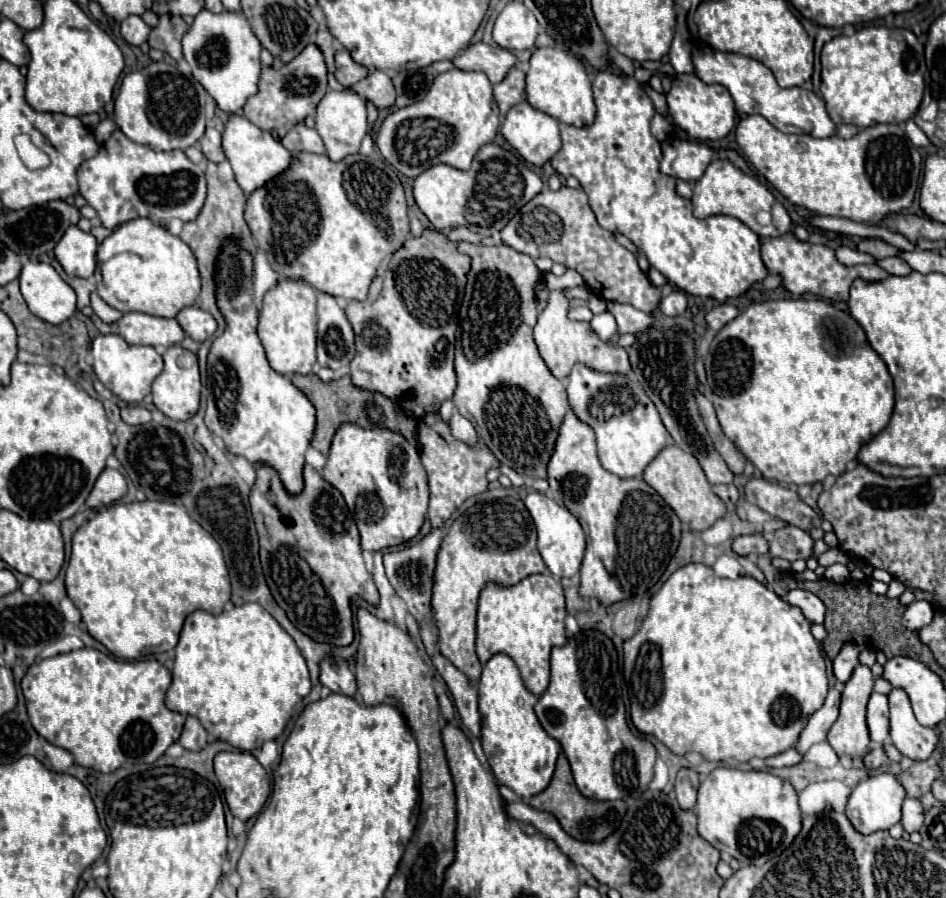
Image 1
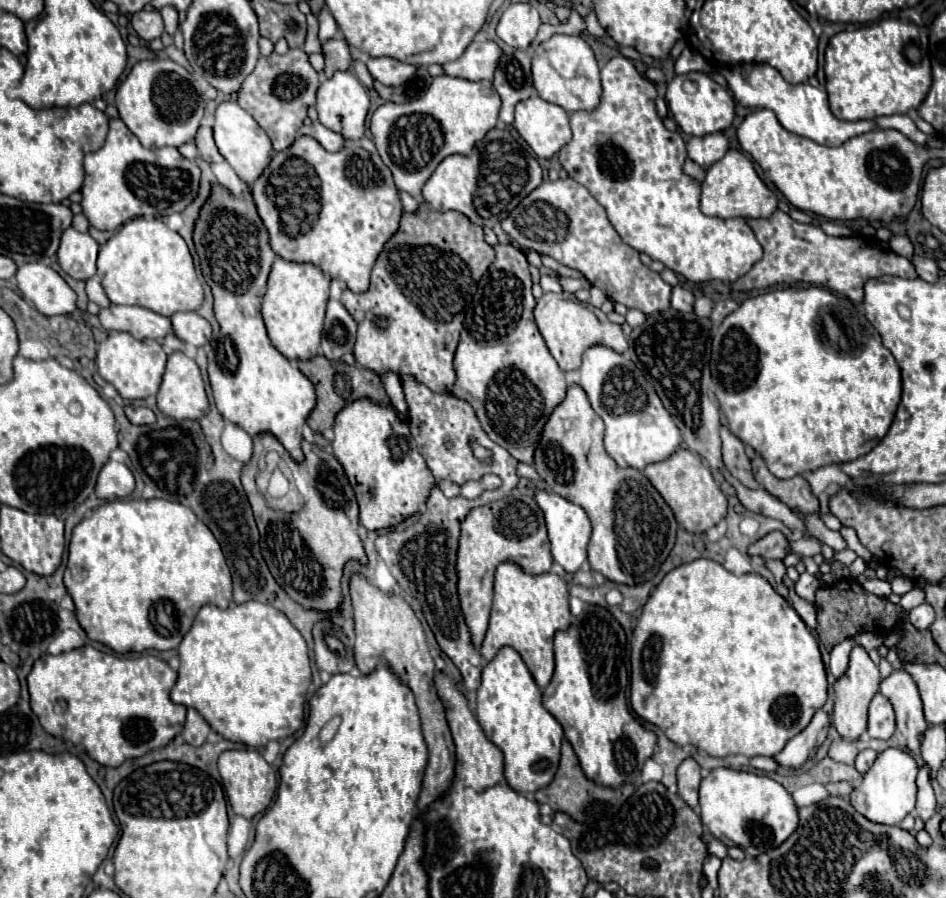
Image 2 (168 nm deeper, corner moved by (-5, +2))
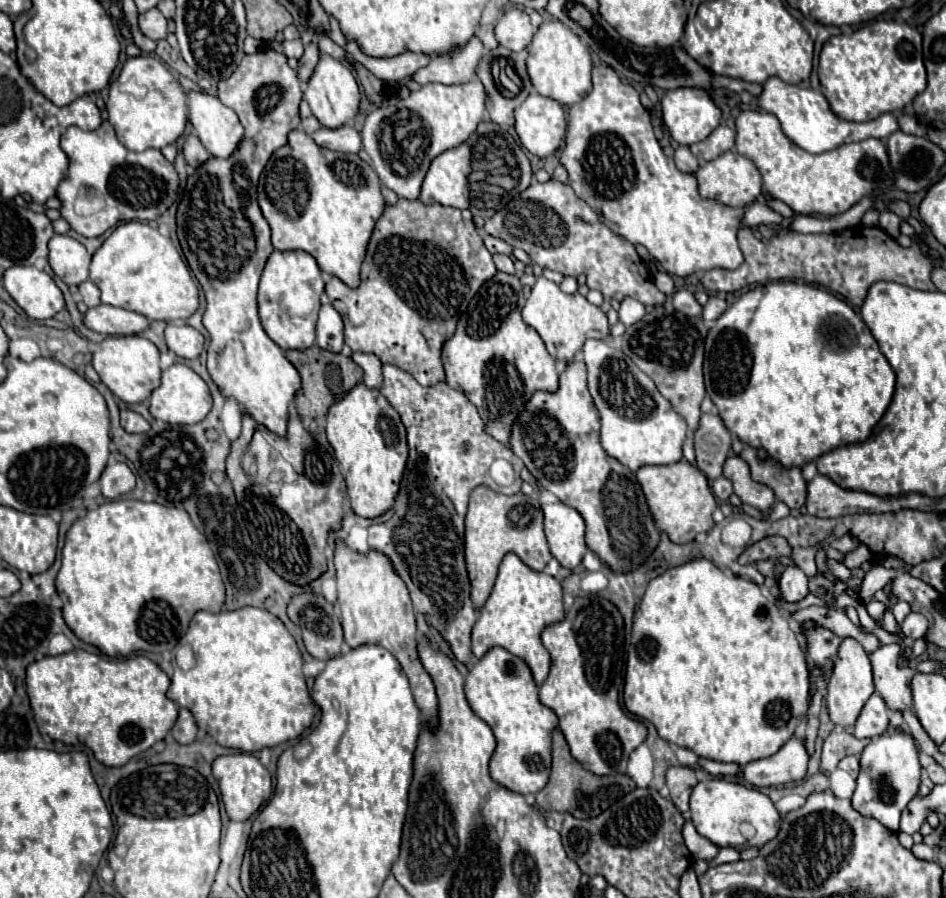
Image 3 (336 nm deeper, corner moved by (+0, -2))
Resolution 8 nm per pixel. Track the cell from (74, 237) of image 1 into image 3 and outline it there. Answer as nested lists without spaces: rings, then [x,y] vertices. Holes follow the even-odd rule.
[[[54,235],[48,243],[50,267],[66,285],[80,285],[88,279],[90,253],[70,235]]]

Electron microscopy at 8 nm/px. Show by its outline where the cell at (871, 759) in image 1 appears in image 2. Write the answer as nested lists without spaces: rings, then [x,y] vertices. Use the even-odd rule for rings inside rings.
[[[863,749],[863,751],[857,755],[857,759],[855,759],[855,769],[857,769],[859,773],[865,773],[865,771],[873,765],[875,759],[877,759],[877,751],[873,751],[873,749]]]

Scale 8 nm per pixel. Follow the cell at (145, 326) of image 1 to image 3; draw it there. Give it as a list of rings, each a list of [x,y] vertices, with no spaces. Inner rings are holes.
[[[98,305],[88,309],[84,315],[84,325],[104,335],[138,335],[148,329],[150,321],[144,315],[122,307]]]

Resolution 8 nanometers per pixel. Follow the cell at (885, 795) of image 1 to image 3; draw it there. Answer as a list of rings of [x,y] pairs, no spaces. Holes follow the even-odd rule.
[[[894,731],[874,737],[860,755],[860,775],[858,775],[858,787],[852,795],[852,807],[862,817],[872,817],[882,825],[886,825],[890,831],[898,831],[900,813],[918,793],[920,771],[922,767],[918,761],[916,743],[910,735]]]

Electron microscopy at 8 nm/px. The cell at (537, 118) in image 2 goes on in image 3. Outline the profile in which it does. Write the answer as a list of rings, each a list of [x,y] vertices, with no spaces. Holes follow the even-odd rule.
[[[532,91],[514,115],[516,133],[532,155],[548,157],[560,147],[566,133],[566,117],[558,103]]]

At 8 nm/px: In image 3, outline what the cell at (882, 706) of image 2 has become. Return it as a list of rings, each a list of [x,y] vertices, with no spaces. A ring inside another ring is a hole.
[[[874,693],[862,707],[862,713],[854,725],[854,737],[872,739],[884,735],[888,729],[888,717],[890,709],[886,707],[884,699],[878,693]]]

